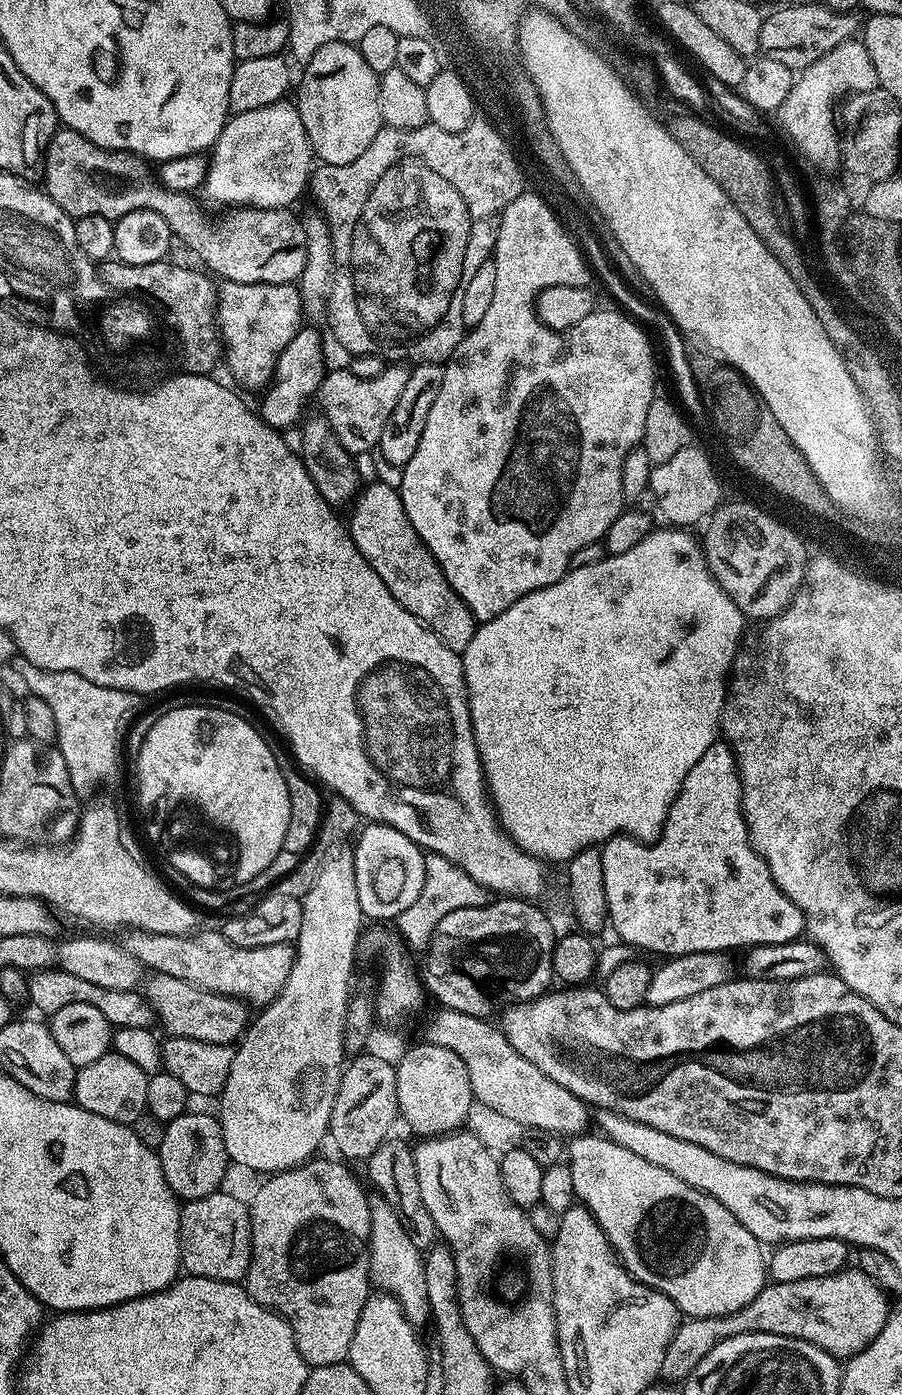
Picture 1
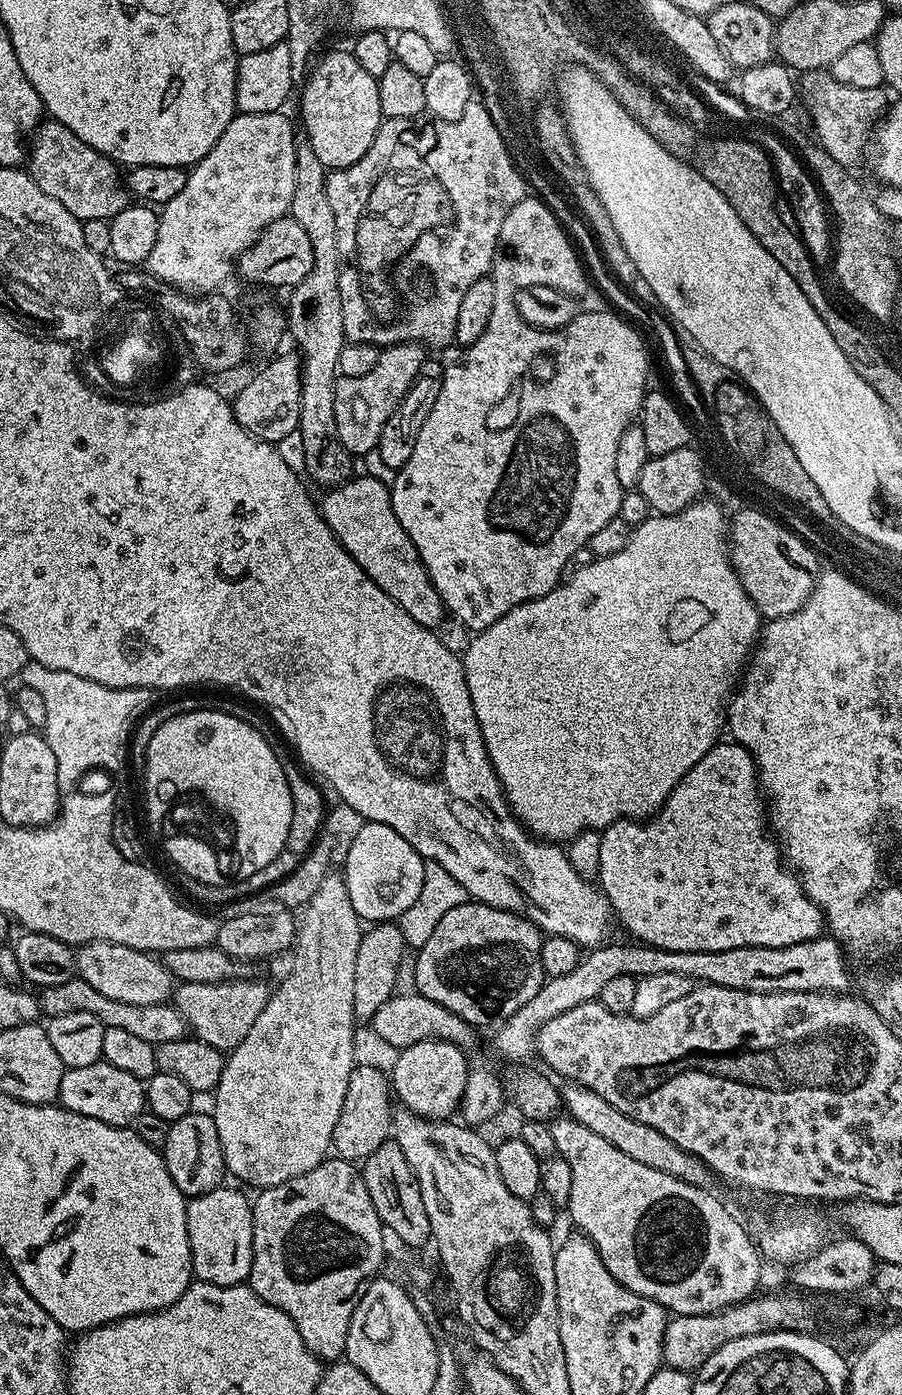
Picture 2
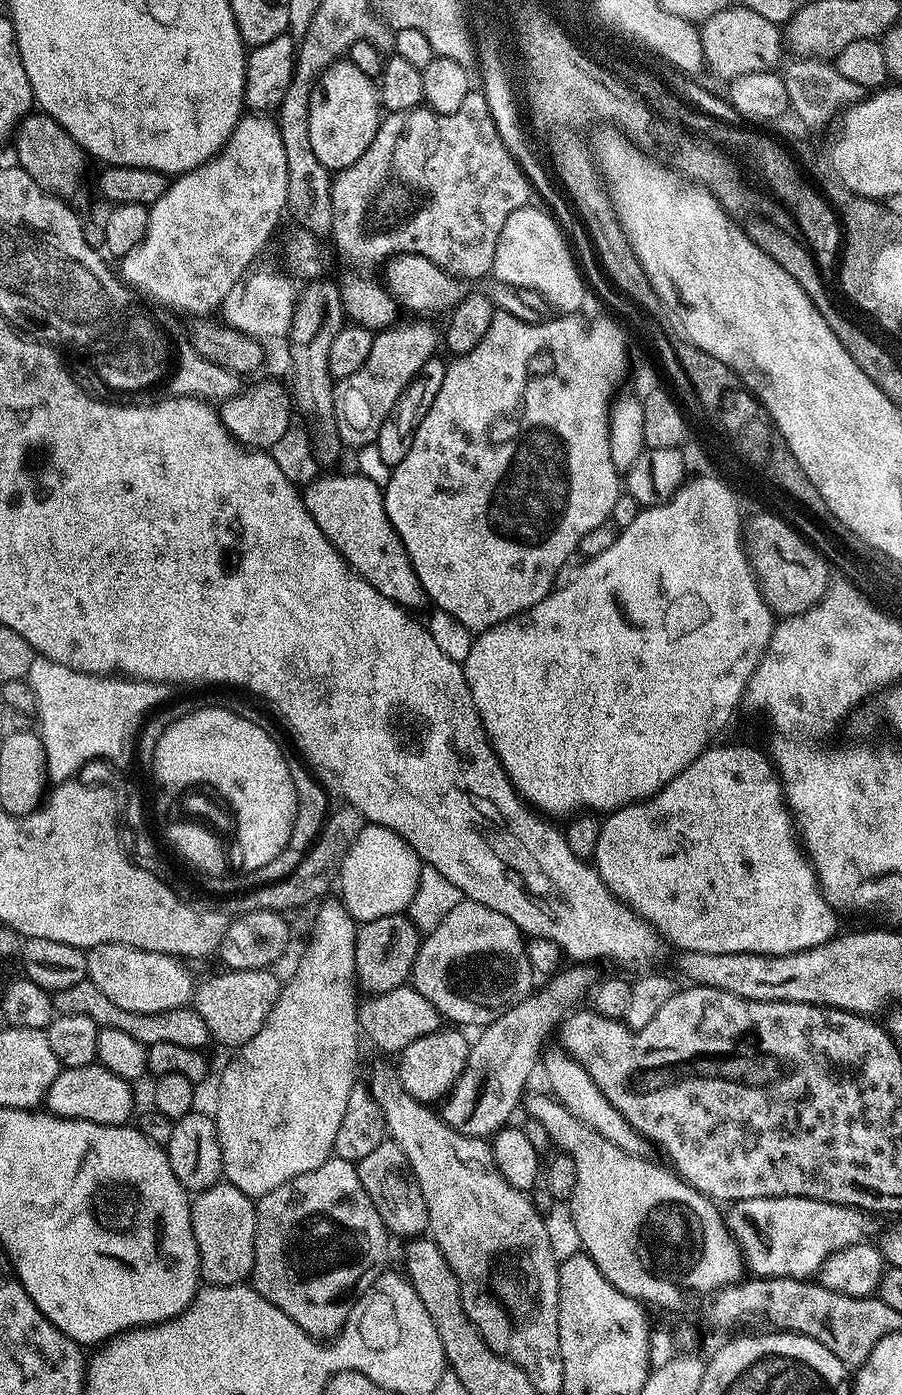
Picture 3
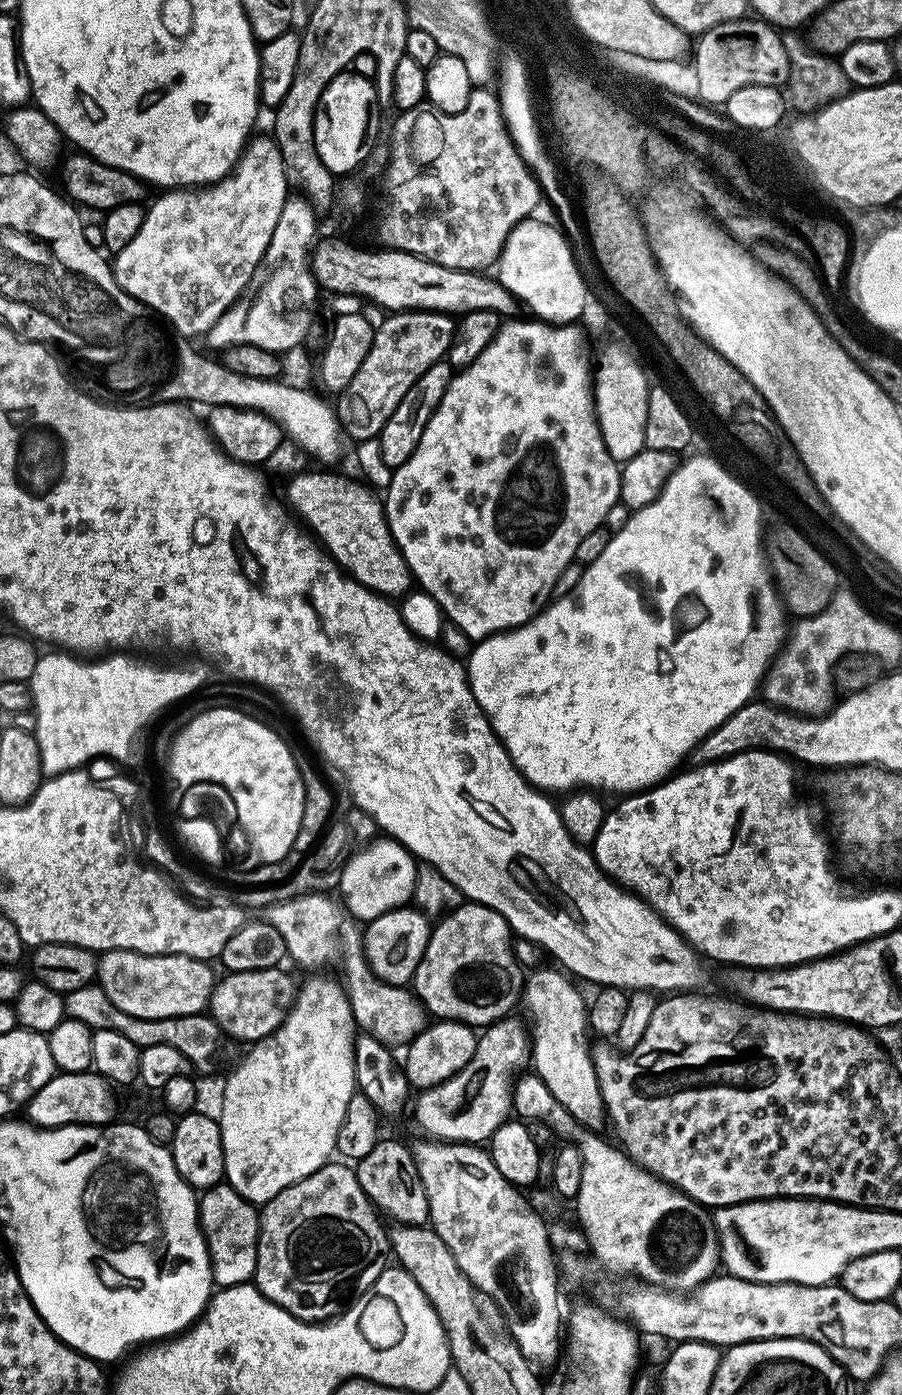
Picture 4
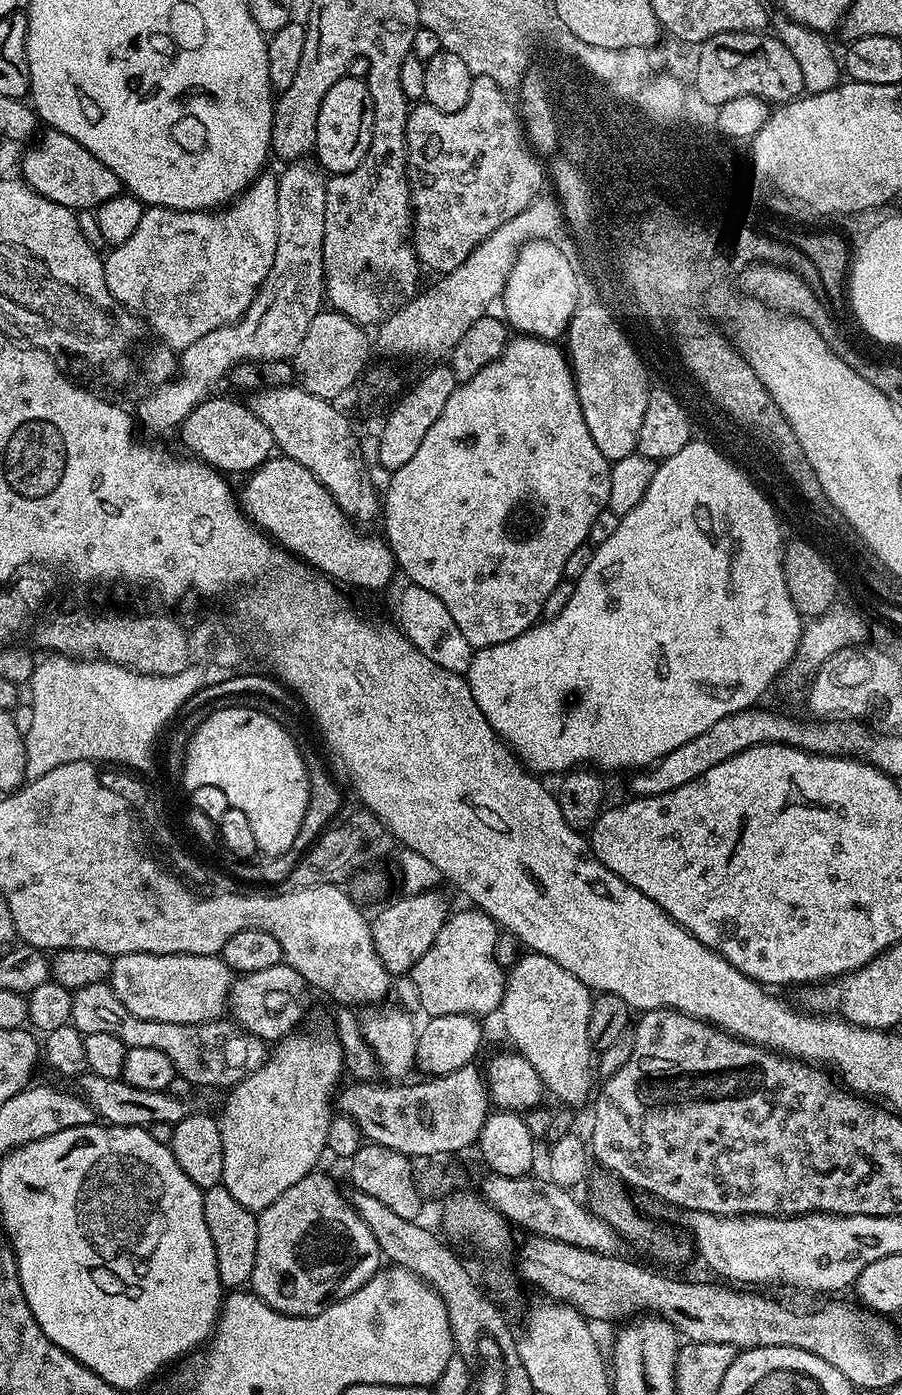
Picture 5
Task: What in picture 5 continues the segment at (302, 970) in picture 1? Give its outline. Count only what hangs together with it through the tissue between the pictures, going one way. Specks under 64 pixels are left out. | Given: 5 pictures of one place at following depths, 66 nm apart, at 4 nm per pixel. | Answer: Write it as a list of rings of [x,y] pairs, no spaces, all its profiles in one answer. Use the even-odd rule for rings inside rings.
[[[304,1031],[289,1034],[279,1041],[264,1065],[227,1093],[224,1113],[218,1116],[222,1134],[222,1187],[230,1190],[242,1206],[257,1214],[290,1186],[306,1178],[317,1167],[315,1164],[320,1155],[325,1155],[328,1146],[327,1132],[334,1119],[334,1097],[344,1072],[344,1055],[335,1035],[311,1036]]]

